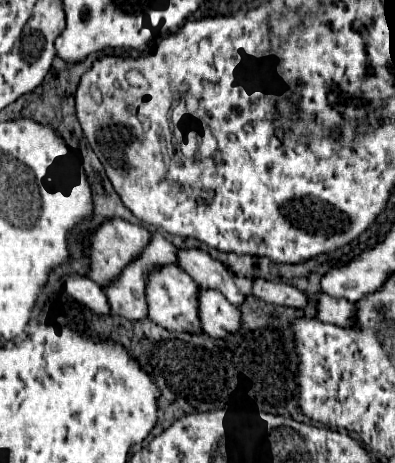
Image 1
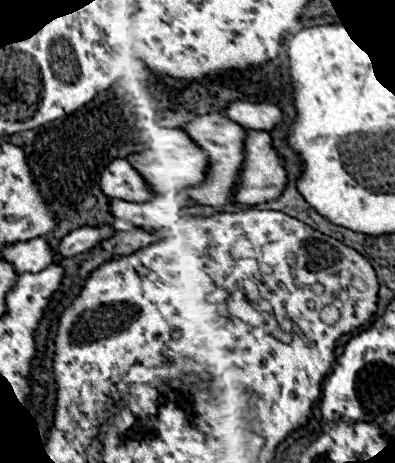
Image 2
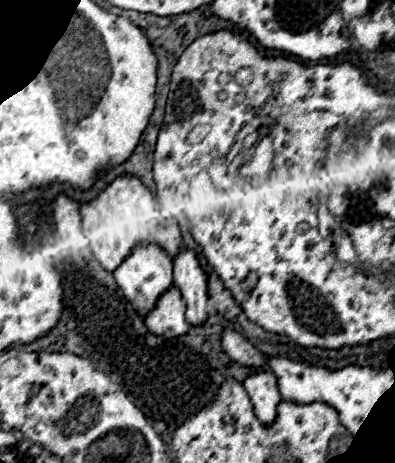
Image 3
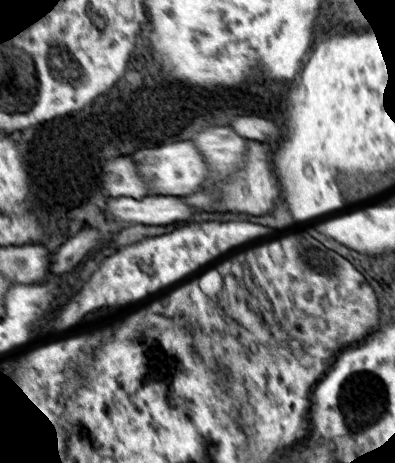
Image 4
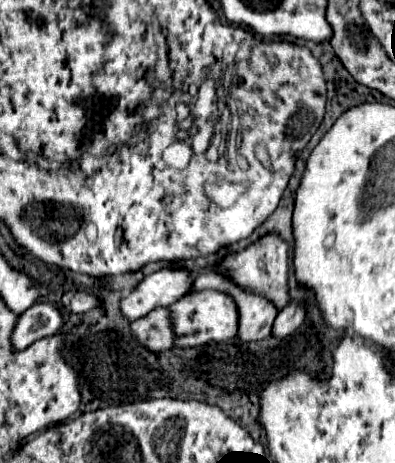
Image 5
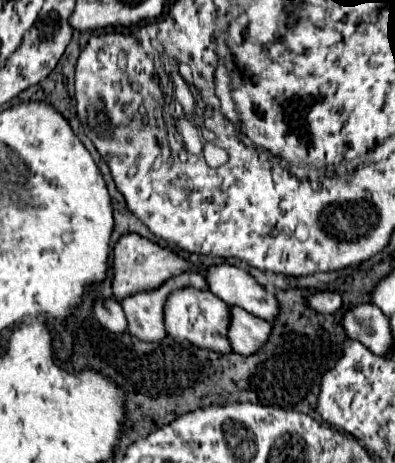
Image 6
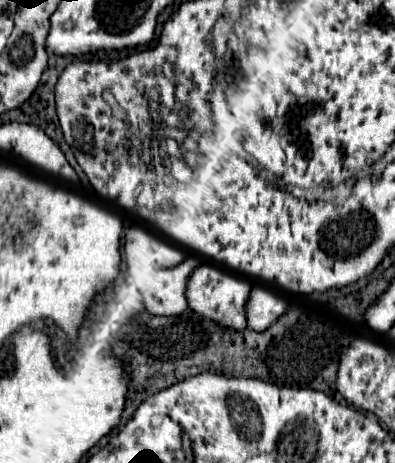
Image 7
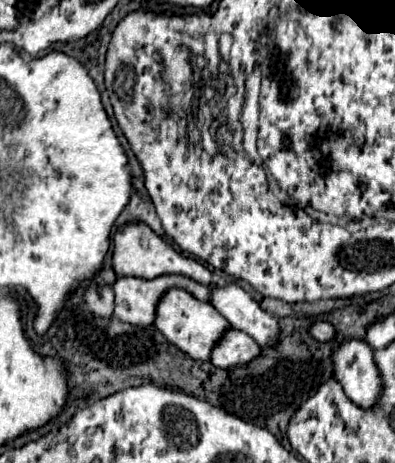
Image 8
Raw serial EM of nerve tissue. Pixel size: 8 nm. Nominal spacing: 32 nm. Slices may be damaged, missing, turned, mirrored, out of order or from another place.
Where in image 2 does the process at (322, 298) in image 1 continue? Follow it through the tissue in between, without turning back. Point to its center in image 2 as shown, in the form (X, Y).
(33, 255)

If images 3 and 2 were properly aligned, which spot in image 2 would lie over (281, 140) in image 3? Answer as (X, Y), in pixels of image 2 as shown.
(260, 336)

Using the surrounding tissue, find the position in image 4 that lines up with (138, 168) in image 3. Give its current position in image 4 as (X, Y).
(283, 217)

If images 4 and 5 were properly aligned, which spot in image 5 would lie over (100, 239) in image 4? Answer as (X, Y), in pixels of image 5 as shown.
(105, 293)

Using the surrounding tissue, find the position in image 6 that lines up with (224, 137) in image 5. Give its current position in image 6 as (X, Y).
(172, 138)

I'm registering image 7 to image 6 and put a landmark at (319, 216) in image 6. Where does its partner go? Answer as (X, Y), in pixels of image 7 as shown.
(314, 232)

